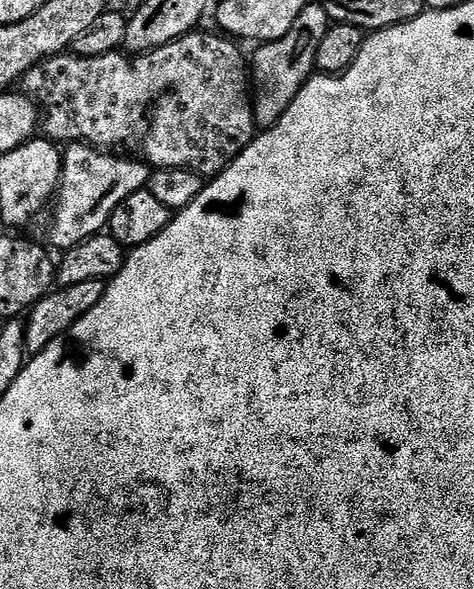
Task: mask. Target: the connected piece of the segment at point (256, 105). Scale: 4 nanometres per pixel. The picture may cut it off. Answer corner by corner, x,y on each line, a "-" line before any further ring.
310,2
298,18
294,18
294,26
290,26
287,34
282,34
269,44
259,45
256,53
250,56
250,84
254,89
252,96
252,113
256,119
257,129
272,128
286,114
290,102
298,98
304,85
313,79
316,67
318,45
326,38
326,30
330,27
328,11
323,3

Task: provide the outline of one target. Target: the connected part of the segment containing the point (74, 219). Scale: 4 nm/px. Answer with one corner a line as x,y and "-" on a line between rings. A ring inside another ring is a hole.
75,142
63,149
58,199
55,201
55,204
57,203
56,209
54,209
55,204
51,209
51,212
53,211
52,221
48,224
49,241
47,240
47,243
53,249
67,250
76,244
81,244
83,240
88,240
92,236
101,235
107,229
108,220
114,214
114,210
118,210
118,206
122,202
126,202
126,198
130,198
130,194
141,191
147,185
150,175
149,165
139,159
136,159
137,161
127,160
124,156
127,155
113,154
108,150
97,150
87,144

